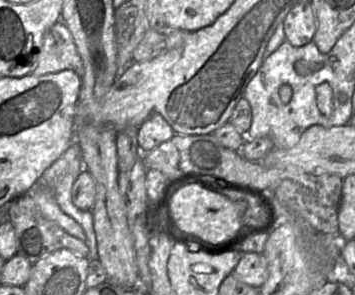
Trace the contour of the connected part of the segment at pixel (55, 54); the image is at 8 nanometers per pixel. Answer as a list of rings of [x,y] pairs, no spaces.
[[[59,20],[45,32],[37,67],[30,75],[41,76],[63,70],[74,71],[79,77],[84,75],[83,61],[72,35],[65,23]]]

